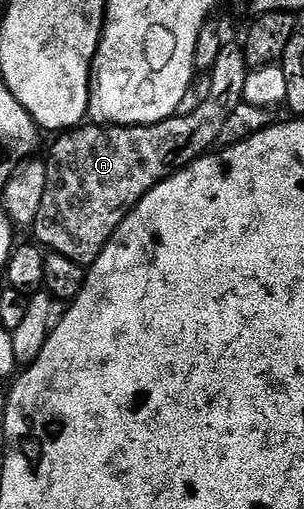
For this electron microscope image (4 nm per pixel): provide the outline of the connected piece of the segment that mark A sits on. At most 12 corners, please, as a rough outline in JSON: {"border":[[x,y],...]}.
{"border":[[226,43],[190,115],[85,123],[46,156],[35,240],[92,266],[243,102]]}

